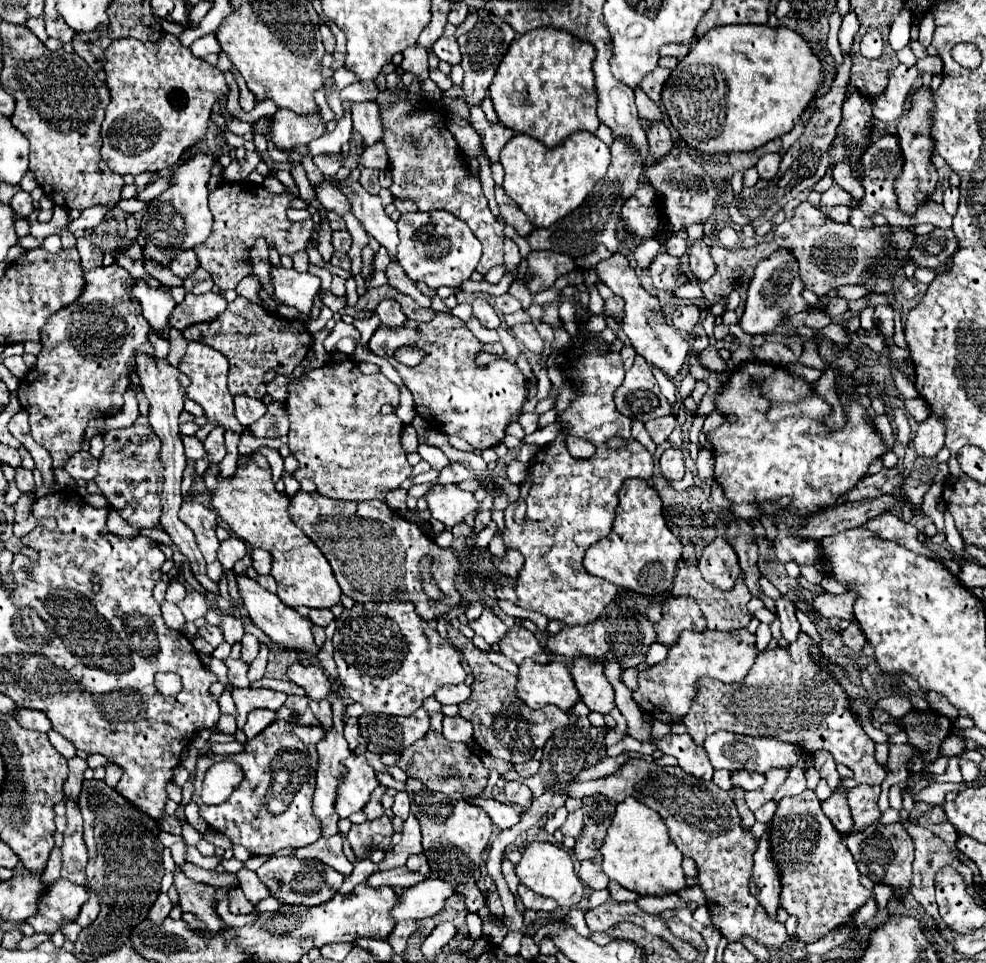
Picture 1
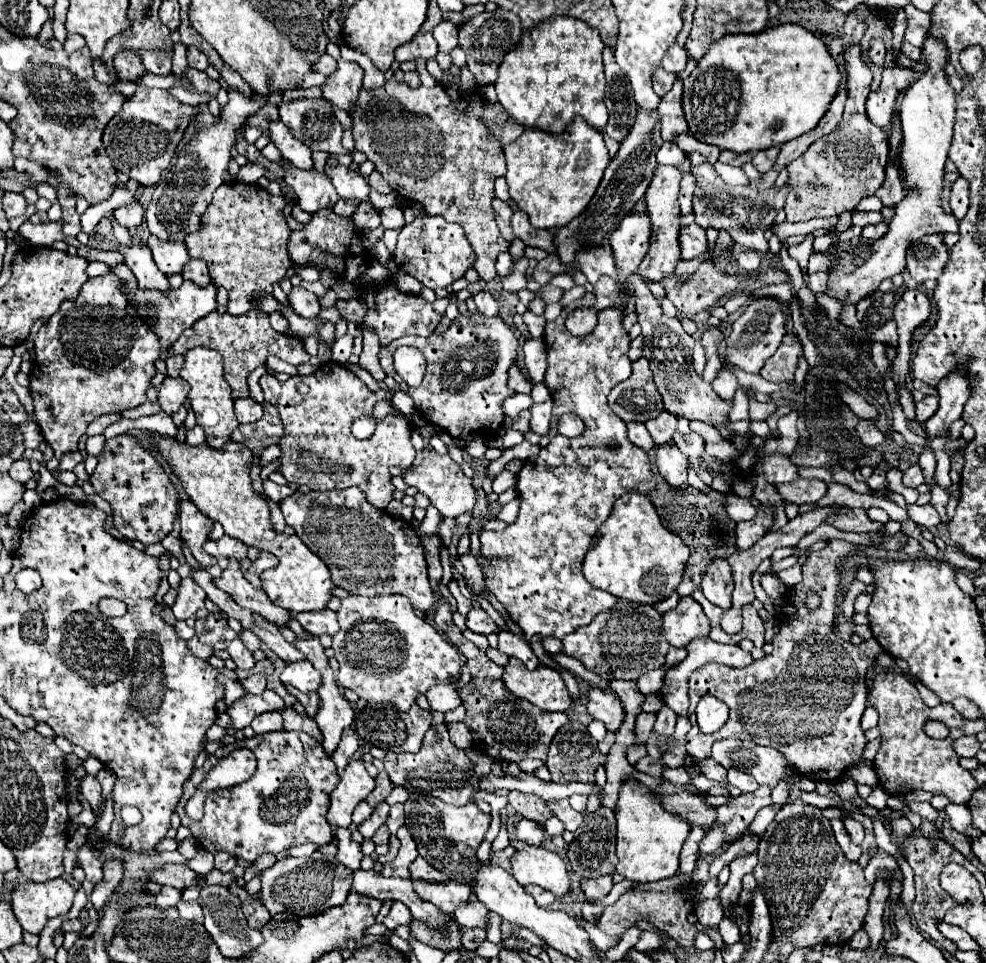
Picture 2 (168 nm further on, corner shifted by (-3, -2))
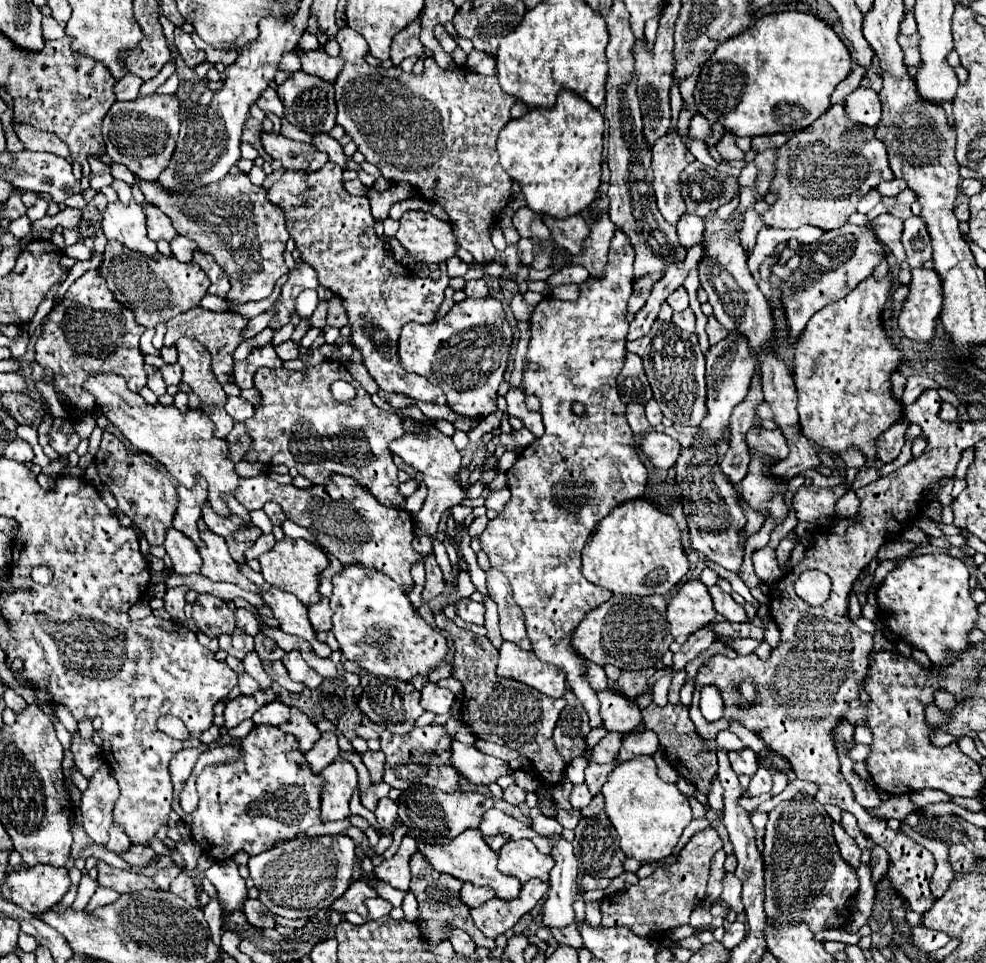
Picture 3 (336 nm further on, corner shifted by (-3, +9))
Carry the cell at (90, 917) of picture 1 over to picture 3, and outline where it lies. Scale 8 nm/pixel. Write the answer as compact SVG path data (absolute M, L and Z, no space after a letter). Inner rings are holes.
M112 825L112 829L110 829L110 839L108 839L108 845L104 845L108 851L112 851L112 853L116 853L116 855L120 855L120 853L124 853L124 849L130 849L130 841L128 841L128 837L126 837L126 833L122 831L122 829L118 829L116 825Z

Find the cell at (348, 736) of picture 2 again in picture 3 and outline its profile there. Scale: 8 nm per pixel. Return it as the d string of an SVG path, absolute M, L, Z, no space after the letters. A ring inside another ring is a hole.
M322 733L320 741L306 753L308 763L312 765L314 773L320 773L324 767L328 767L336 757L340 755L338 747L338 735L336 733Z

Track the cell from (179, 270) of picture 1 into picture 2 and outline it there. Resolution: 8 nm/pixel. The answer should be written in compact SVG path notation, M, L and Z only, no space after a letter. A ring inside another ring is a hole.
M150 236L146 240L150 252L152 252L152 258L156 262L156 266L164 272L164 274L176 274L180 272L180 268L188 262L188 252L184 248L184 242L164 242L164 240L158 240L156 236Z

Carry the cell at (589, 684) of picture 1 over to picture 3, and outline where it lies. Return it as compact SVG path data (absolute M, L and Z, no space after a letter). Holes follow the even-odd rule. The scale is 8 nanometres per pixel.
M604 689L604 691L598 691L596 695L600 699L600 717L608 731L626 733L642 721L640 709L638 707L634 709L634 705L618 691Z

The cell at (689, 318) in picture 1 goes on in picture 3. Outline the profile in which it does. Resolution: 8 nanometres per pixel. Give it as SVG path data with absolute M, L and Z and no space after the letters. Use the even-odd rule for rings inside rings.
M688 307L688 309L684 309L684 311L680 311L680 313L674 313L672 315L672 323L676 323L680 329L684 329L684 331L694 331L694 325L696 325L696 317L694 317L694 311Z

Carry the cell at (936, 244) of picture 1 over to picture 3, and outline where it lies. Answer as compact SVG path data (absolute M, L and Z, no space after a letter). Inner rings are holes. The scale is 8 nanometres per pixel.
M910 217L904 221L902 245L910 267L922 267L926 261L932 261L932 241L922 217Z

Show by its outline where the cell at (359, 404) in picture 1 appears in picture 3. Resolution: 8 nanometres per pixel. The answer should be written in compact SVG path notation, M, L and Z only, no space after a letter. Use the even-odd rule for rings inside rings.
M326 359L308 369L306 375L284 367L262 367L254 375L254 387L262 393L262 403L256 407L254 417L246 421L248 435L252 437L252 445L244 457L246 461L294 467L312 483L328 483L332 473L350 475L366 485L382 505L404 507L406 497L398 491L398 469L388 449L390 441L404 435L402 419L396 413L376 407L370 393L340 361ZM336 379L344 379L356 389L354 401L338 403L332 397L330 383Z

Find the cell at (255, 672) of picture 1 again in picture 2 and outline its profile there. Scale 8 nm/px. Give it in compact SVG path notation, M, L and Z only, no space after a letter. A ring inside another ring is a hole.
M252 674L246 680L240 680L240 684L242 684L244 692L258 696L260 692L266 690L266 676L264 674Z

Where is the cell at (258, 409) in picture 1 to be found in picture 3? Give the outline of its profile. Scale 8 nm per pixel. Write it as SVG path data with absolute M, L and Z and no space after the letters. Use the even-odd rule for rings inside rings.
M242 395L228 397L228 403L224 409L234 417L234 421L244 421L244 419L250 419L254 415L254 405L248 403Z

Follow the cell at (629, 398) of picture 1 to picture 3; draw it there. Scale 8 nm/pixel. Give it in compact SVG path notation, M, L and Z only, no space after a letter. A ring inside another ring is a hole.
M636 353L626 355L626 365L618 375L618 395L622 403L648 403L652 399L652 387L644 373L642 357Z

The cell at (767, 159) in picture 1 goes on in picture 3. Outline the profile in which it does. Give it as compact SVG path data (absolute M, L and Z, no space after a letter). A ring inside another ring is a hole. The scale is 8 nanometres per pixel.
M776 133L776 135L762 135L752 139L752 149L754 151L766 151L766 149L778 149L788 141L786 133Z

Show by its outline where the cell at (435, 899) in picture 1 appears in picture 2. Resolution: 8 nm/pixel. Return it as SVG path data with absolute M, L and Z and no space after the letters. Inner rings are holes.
M392 902L392 908L390 908L388 916L384 918L384 926L386 926L388 930L394 930L394 928L398 928L398 926L402 926L402 924L408 926L410 922L412 922L410 910L408 910L402 902Z

